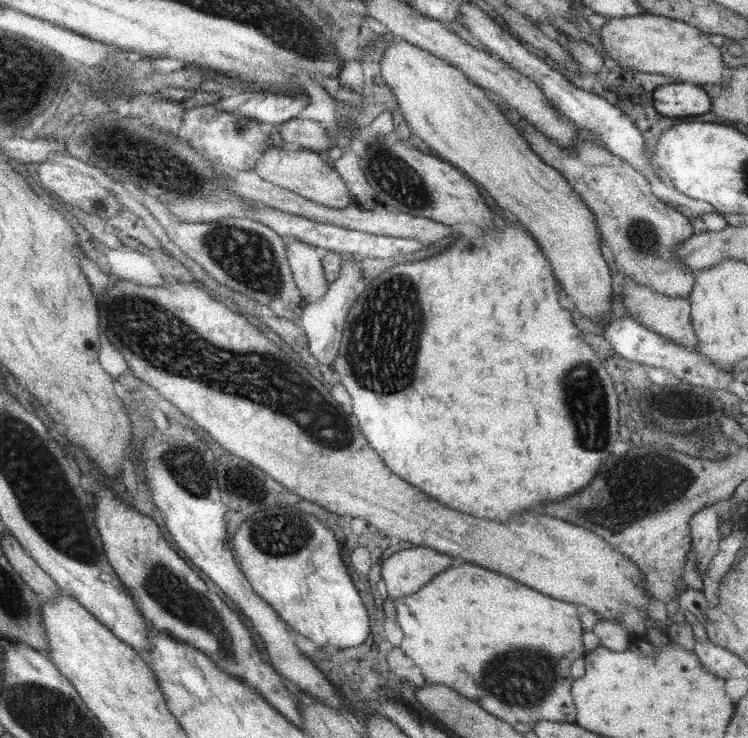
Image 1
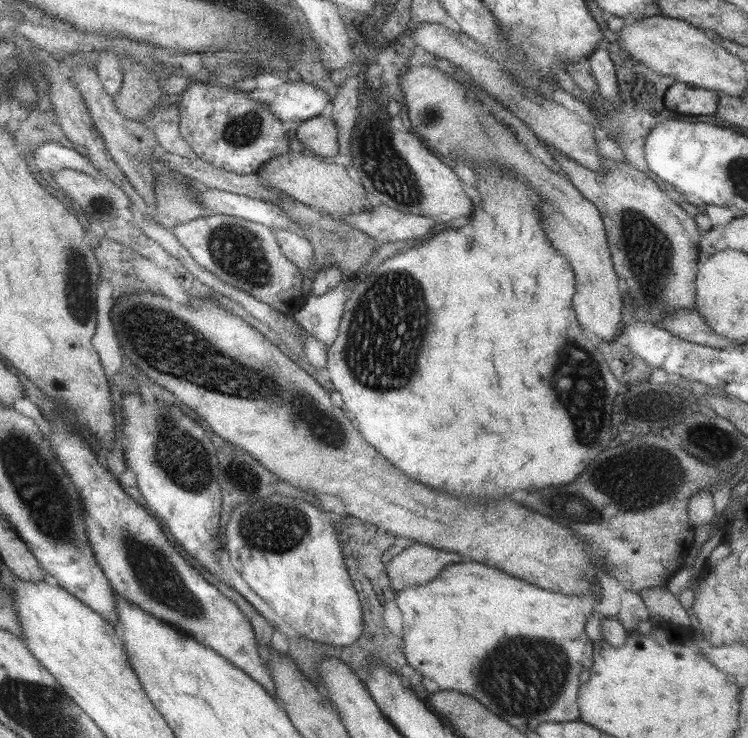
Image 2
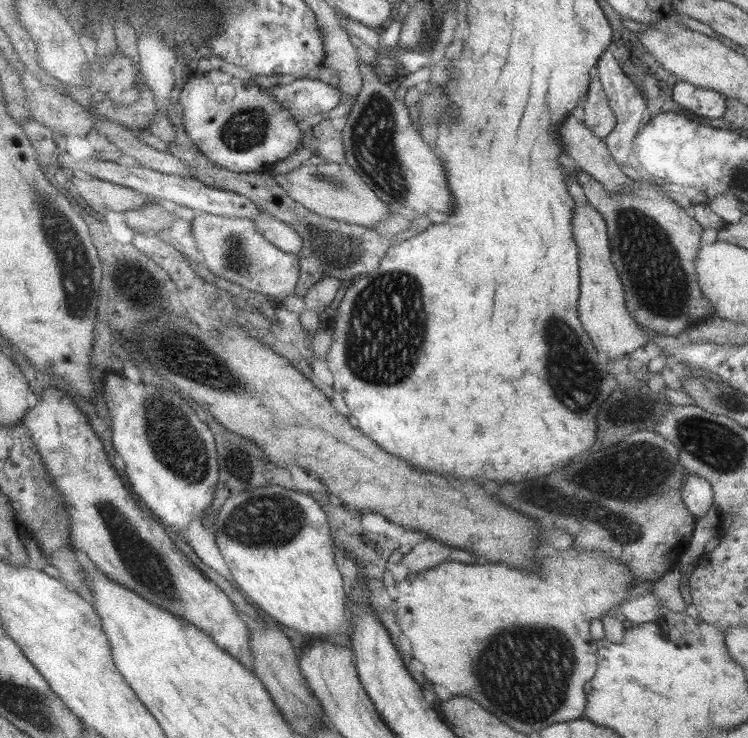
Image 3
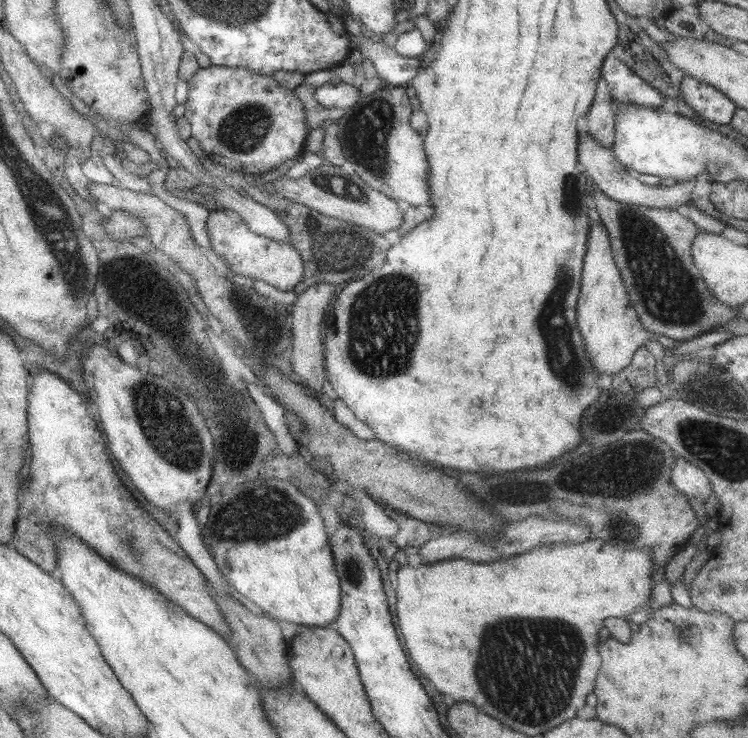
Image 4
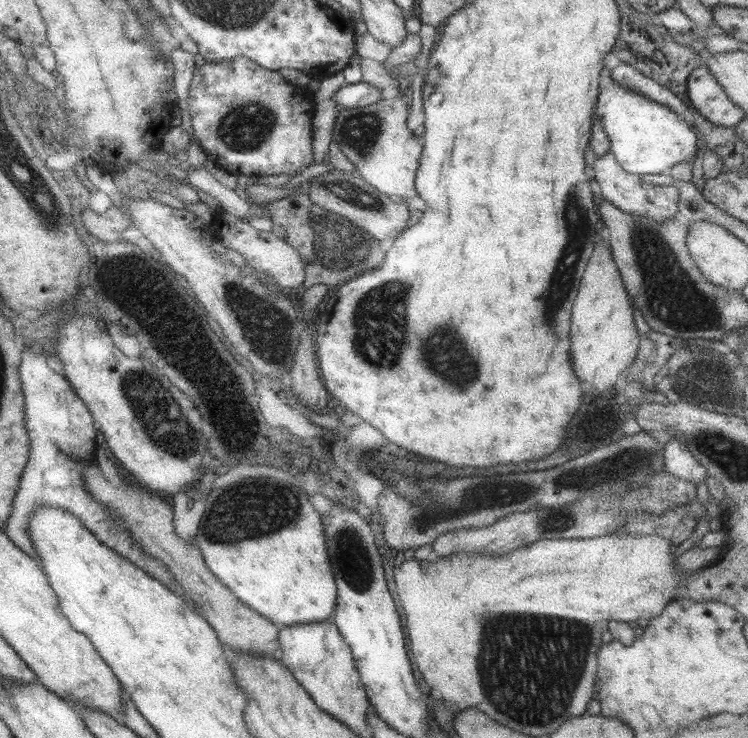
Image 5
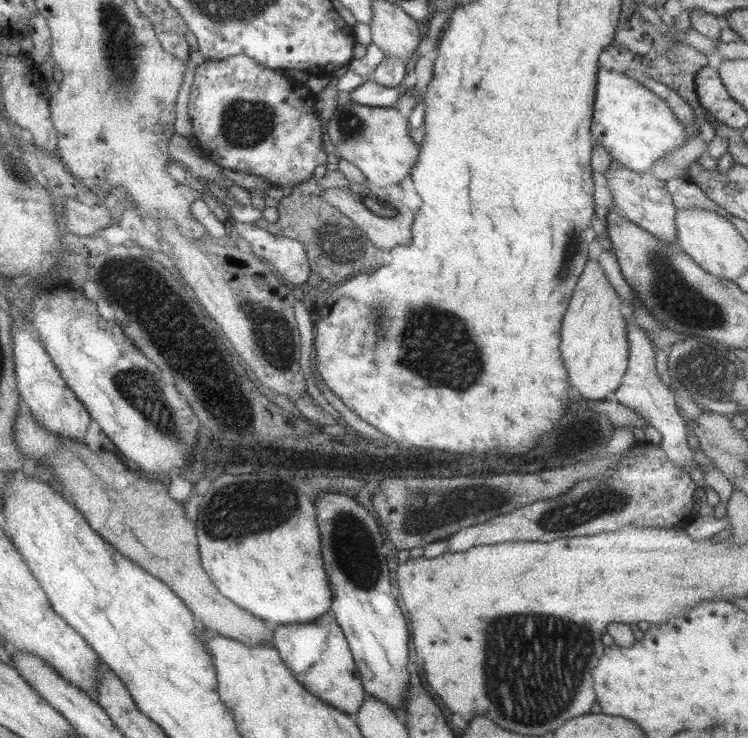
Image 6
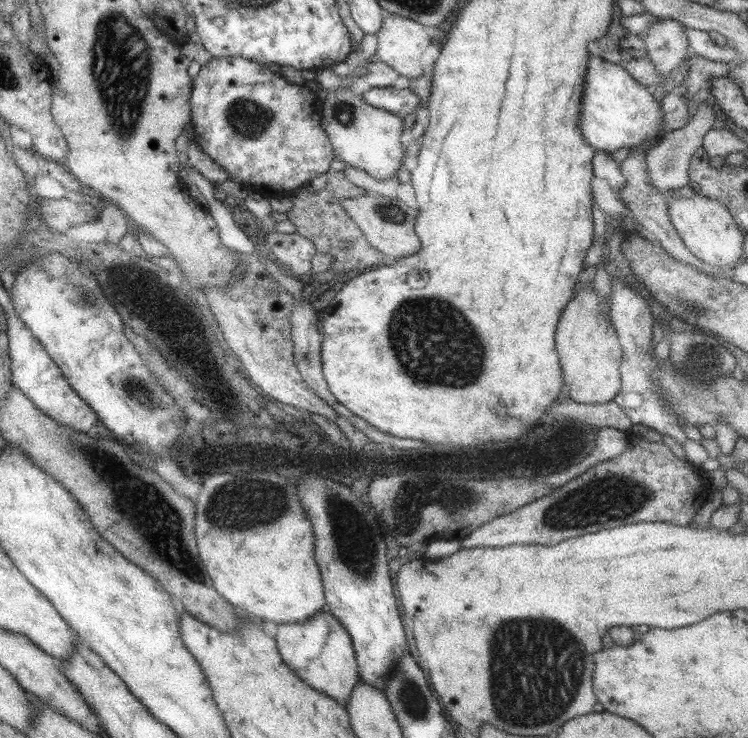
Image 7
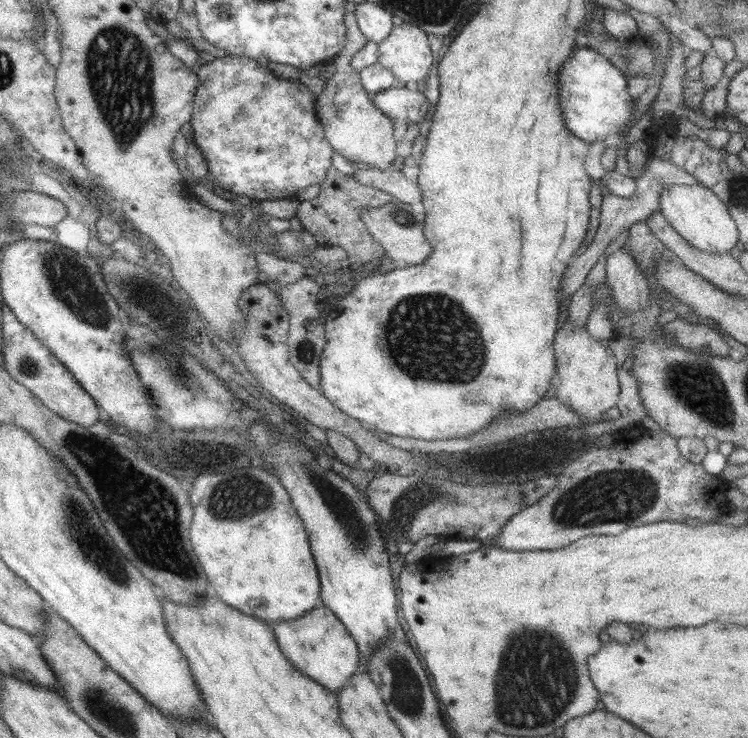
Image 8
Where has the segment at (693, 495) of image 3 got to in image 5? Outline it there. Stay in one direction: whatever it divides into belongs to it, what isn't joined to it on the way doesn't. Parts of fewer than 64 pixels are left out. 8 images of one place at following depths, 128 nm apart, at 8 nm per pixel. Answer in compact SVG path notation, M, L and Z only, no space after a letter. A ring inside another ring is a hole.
M673 433L672 439L664 446L665 470L680 480L693 482L698 486L707 478L707 470L687 450L685 444Z

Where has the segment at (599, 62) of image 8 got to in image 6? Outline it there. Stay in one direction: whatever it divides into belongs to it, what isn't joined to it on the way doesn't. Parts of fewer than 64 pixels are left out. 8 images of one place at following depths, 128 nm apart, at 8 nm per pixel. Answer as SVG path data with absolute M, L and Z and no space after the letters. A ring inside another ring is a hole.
M599 67L596 94L593 111L591 133L593 143L601 144L608 149L613 160L622 167L634 172L651 171L652 165L673 150L678 150L689 139L691 130L688 130L675 115L675 112L655 92L648 90L633 75L621 73L619 70L606 71Z

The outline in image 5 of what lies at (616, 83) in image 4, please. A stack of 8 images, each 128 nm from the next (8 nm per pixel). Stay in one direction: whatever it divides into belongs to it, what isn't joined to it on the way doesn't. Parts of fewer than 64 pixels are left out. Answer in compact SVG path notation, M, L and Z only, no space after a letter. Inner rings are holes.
M621 61L611 71L611 78L620 86L633 90L633 92L639 92L650 98L650 100L671 108L681 116L684 116L686 110L688 110L688 105L684 104L682 99L676 96L669 88L662 86L662 84L653 78L648 78L648 76L636 70L636 68L630 66L627 62Z

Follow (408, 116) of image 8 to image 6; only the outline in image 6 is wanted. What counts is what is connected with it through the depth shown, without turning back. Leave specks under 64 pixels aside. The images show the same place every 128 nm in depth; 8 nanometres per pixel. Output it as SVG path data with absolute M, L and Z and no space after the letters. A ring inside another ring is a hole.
M367 78L358 88L355 88L349 93L352 102L356 104L363 104L370 107L390 107L394 106L394 103L403 94L400 93L398 87L388 88L378 84L376 81L372 81Z

